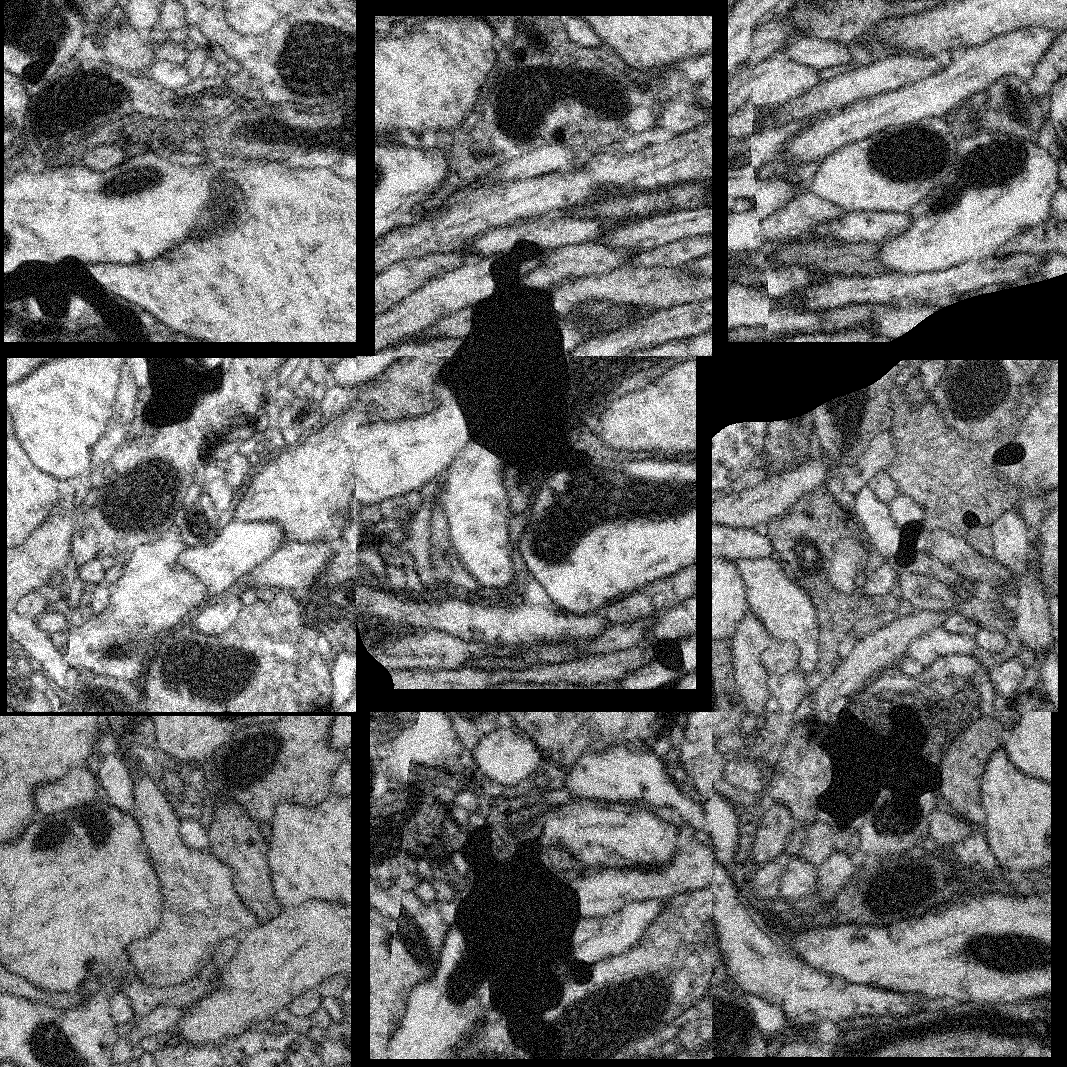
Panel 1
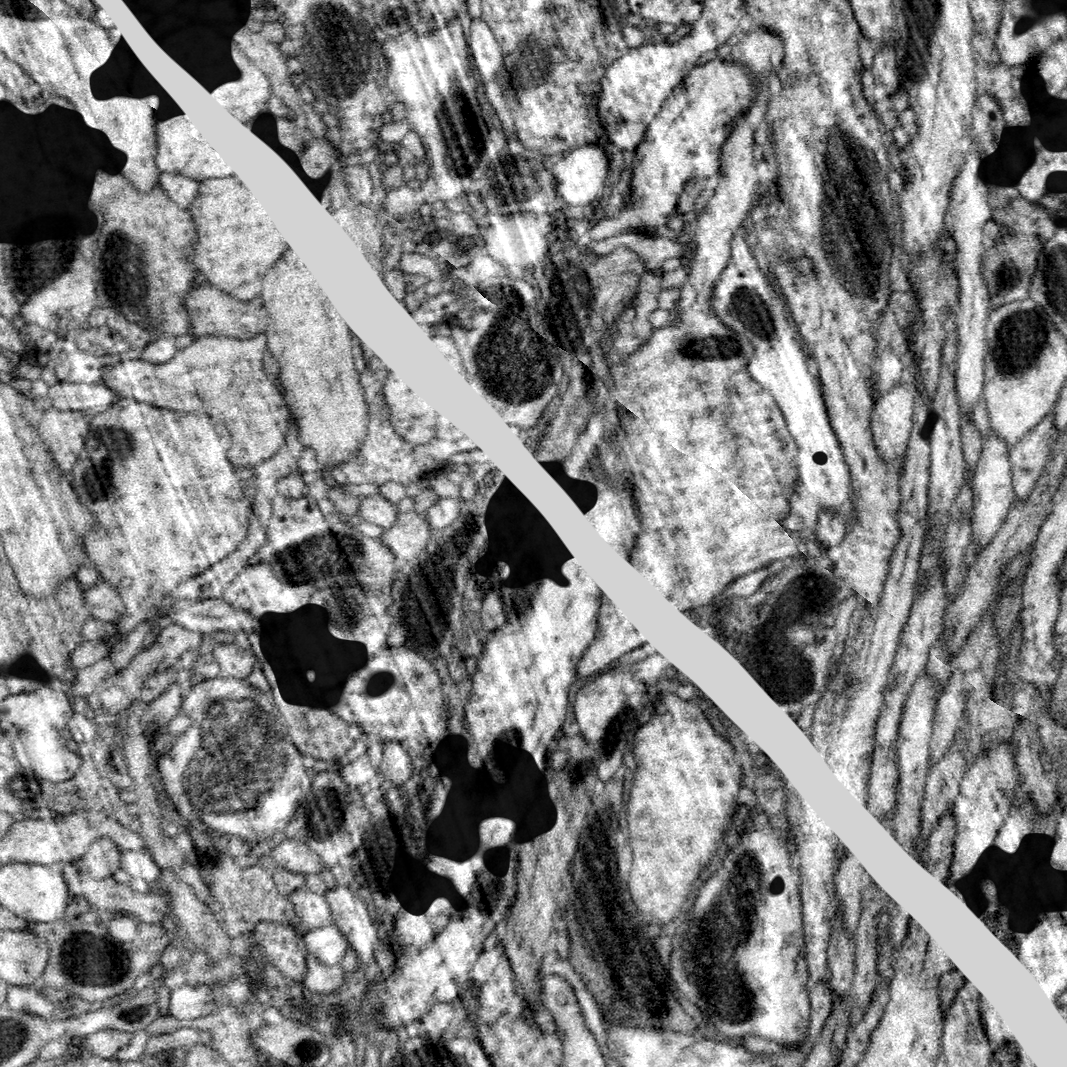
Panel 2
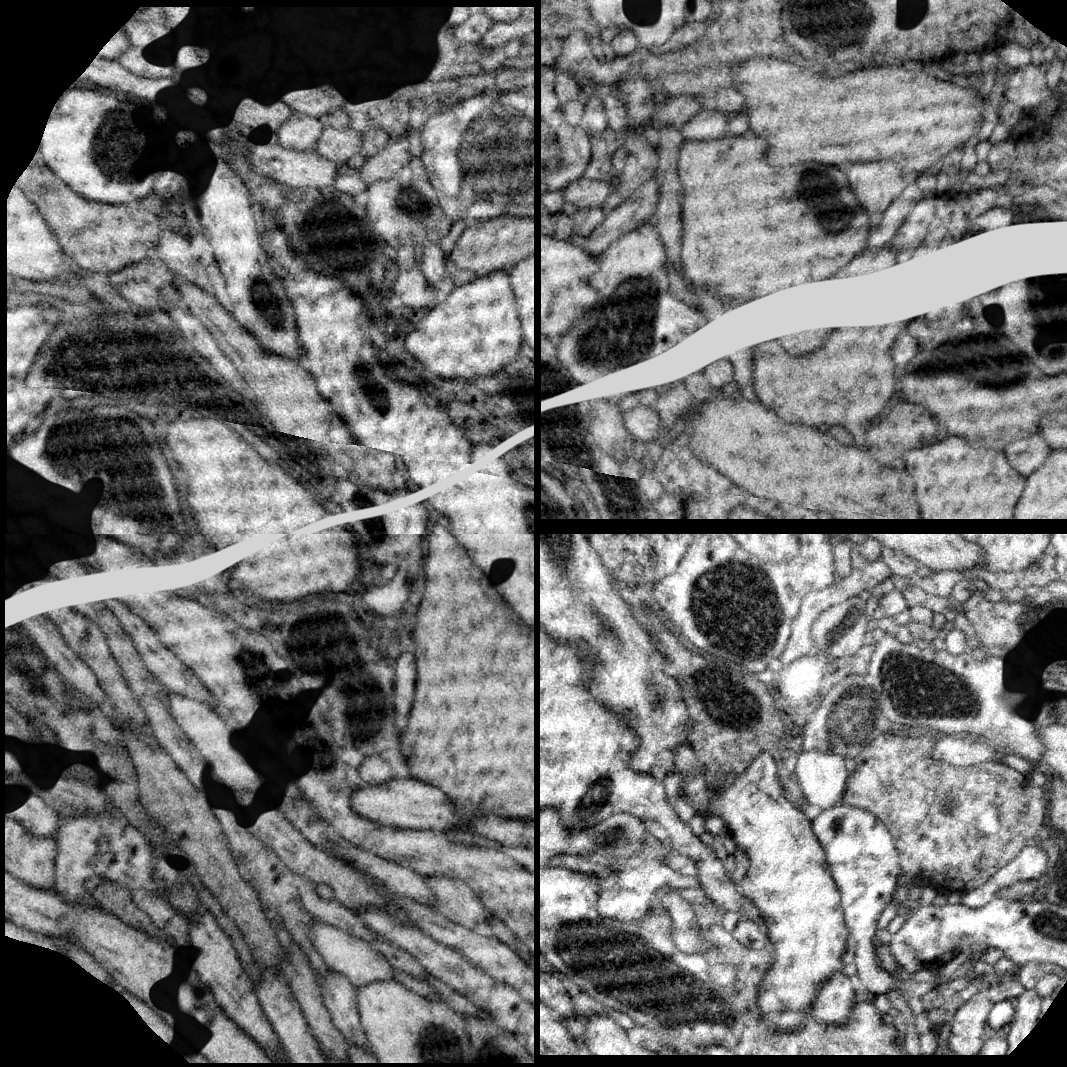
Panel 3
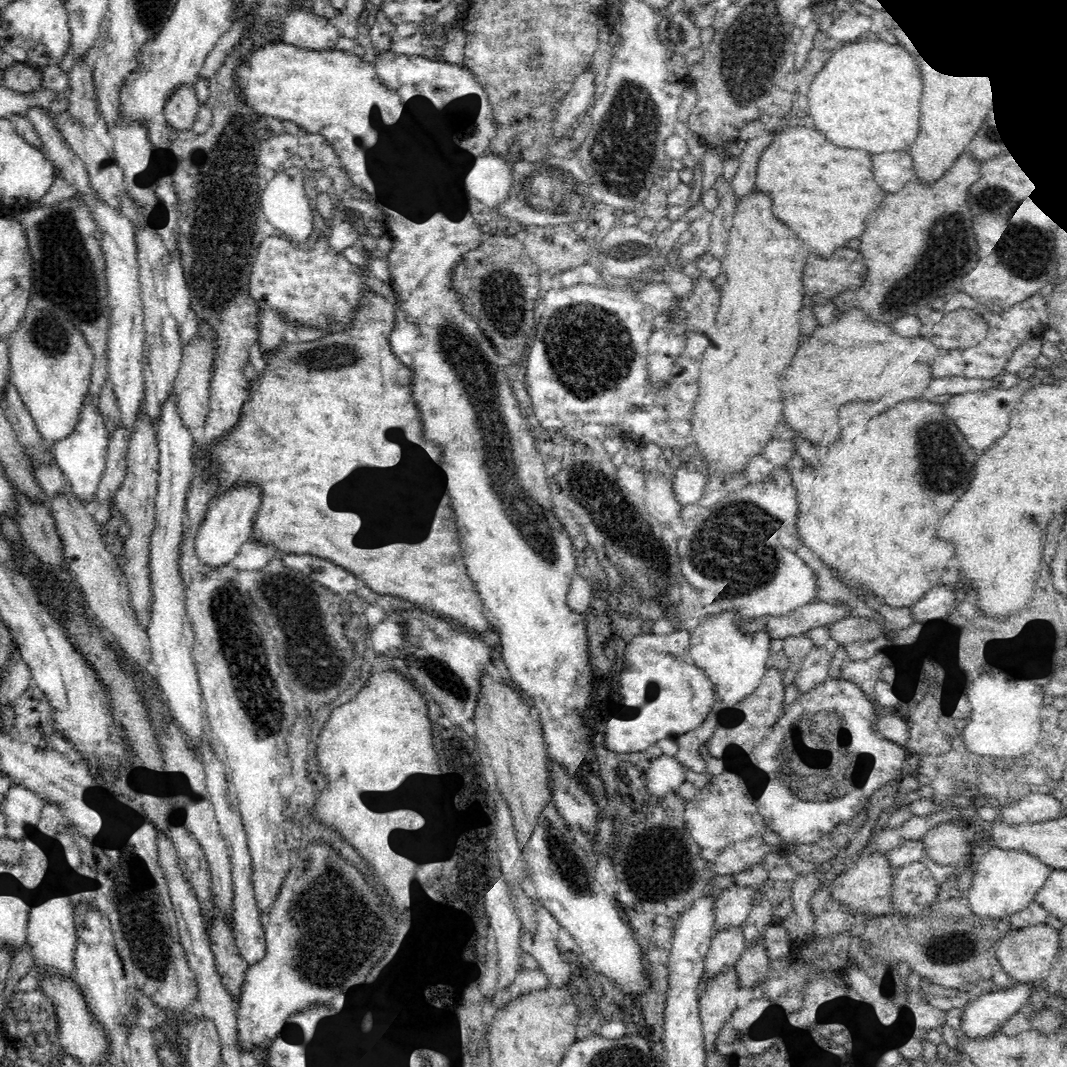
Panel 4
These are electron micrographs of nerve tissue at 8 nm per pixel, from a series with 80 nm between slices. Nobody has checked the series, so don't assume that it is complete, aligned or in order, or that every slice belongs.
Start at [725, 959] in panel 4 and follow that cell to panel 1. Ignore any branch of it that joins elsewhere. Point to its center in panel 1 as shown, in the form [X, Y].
[799, 879]

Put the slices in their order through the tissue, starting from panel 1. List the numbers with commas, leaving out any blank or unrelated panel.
1, 2, 3, 4

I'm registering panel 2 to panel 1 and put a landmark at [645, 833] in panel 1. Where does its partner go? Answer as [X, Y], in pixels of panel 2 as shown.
[703, 94]

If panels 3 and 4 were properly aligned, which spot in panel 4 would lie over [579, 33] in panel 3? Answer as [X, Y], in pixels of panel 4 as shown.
[947, 751]

